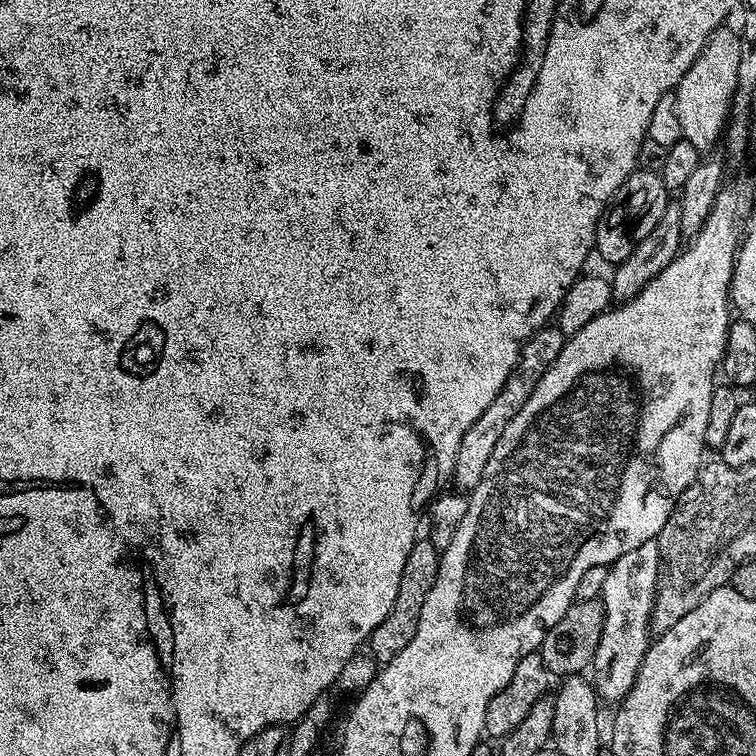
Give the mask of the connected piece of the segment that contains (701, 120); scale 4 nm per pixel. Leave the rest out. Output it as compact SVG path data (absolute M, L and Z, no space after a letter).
M721 26L714 30L714 34L710 39L708 39L705 44L703 50L698 54L698 58L694 58L694 62L690 66L690 70L686 70L686 74L682 74L682 78L680 81L676 83L674 89L674 95L676 97L676 105L678 106L678 122L682 122L682 134L684 135L684 139L689 140L690 142L694 142L694 146L701 154L707 153L709 150L707 148L717 147L718 141L721 139L722 133L726 127L726 121L728 119L728 113L732 107L732 95L736 93L736 75L738 74L738 62L740 61L740 38L737 32L737 29L734 27L728 28L729 26Z

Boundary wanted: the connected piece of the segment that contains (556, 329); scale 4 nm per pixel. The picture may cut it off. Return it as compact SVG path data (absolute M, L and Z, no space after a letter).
M545 326L539 328L521 346L520 357L510 378L506 378L506 386L502 386L502 390L498 390L494 402L490 402L490 406L486 406L482 418L478 418L478 422L474 422L474 426L470 426L470 430L466 430L466 434L462 434L462 442L458 446L456 463L452 466L451 474L451 479L456 480L455 487L457 489L471 490L478 486L478 482L482 482L482 474L486 474L486 462L490 462L490 454L494 454L494 446L498 446L498 438L502 438L502 430L506 430L506 426L510 426L514 414L518 414L518 410L522 410L522 406L528 401L530 394L534 394L534 386L538 386L538 382L542 382L542 374L546 374L546 370L558 358L565 339L559 326Z

